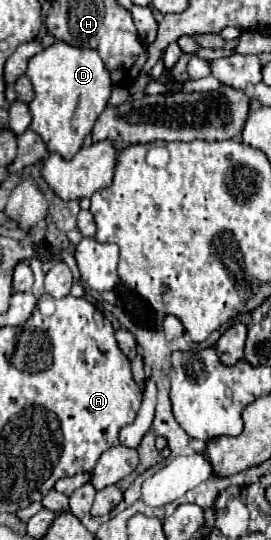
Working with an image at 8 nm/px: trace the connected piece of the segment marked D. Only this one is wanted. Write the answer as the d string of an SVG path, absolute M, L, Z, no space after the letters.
M55 41L51 47L31 57L27 77L35 89L35 99L29 103L33 117L31 129L41 135L49 151L59 153L65 159L73 157L81 149L85 135L91 133L95 119L105 109L113 91L111 73L99 51L79 49L65 41Z

